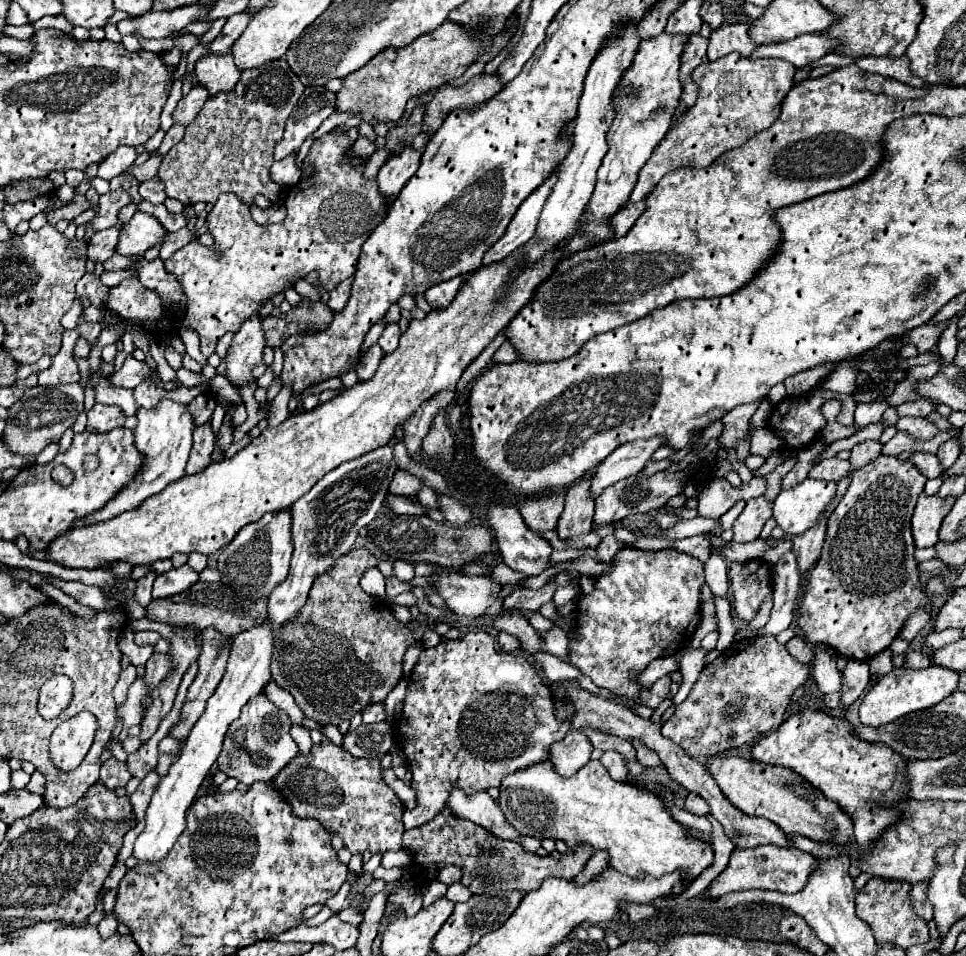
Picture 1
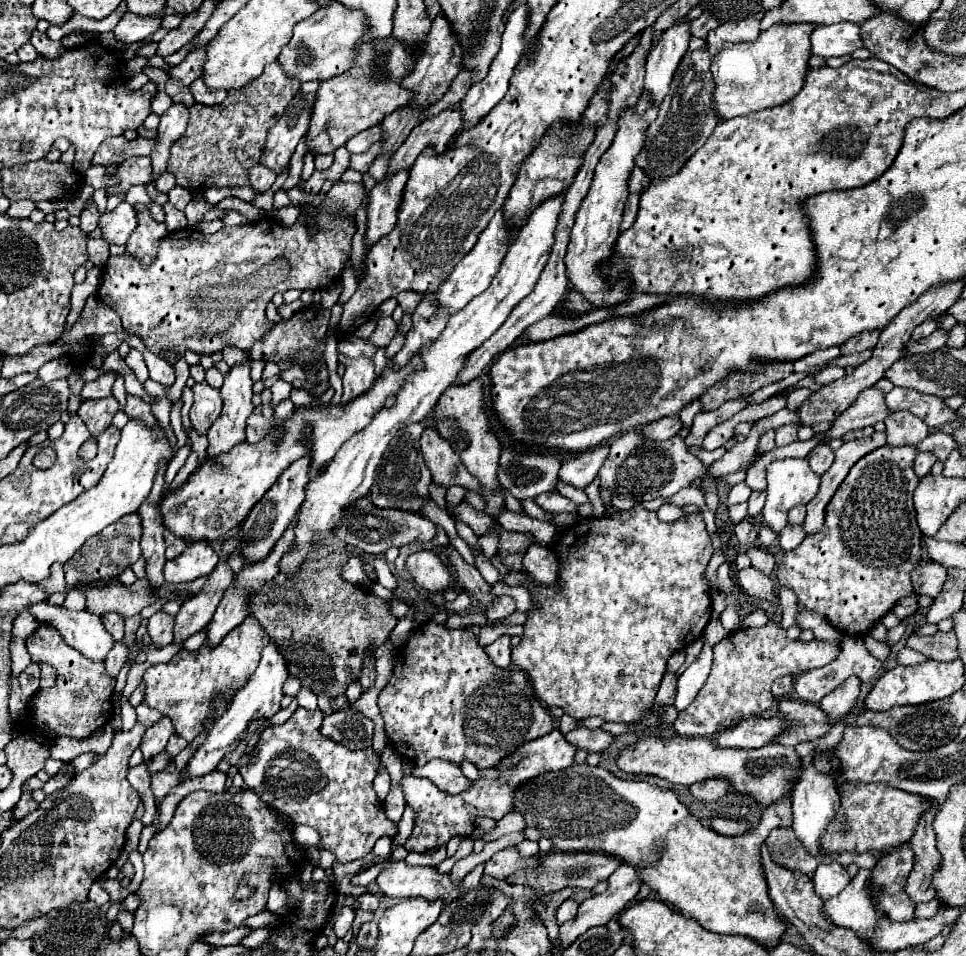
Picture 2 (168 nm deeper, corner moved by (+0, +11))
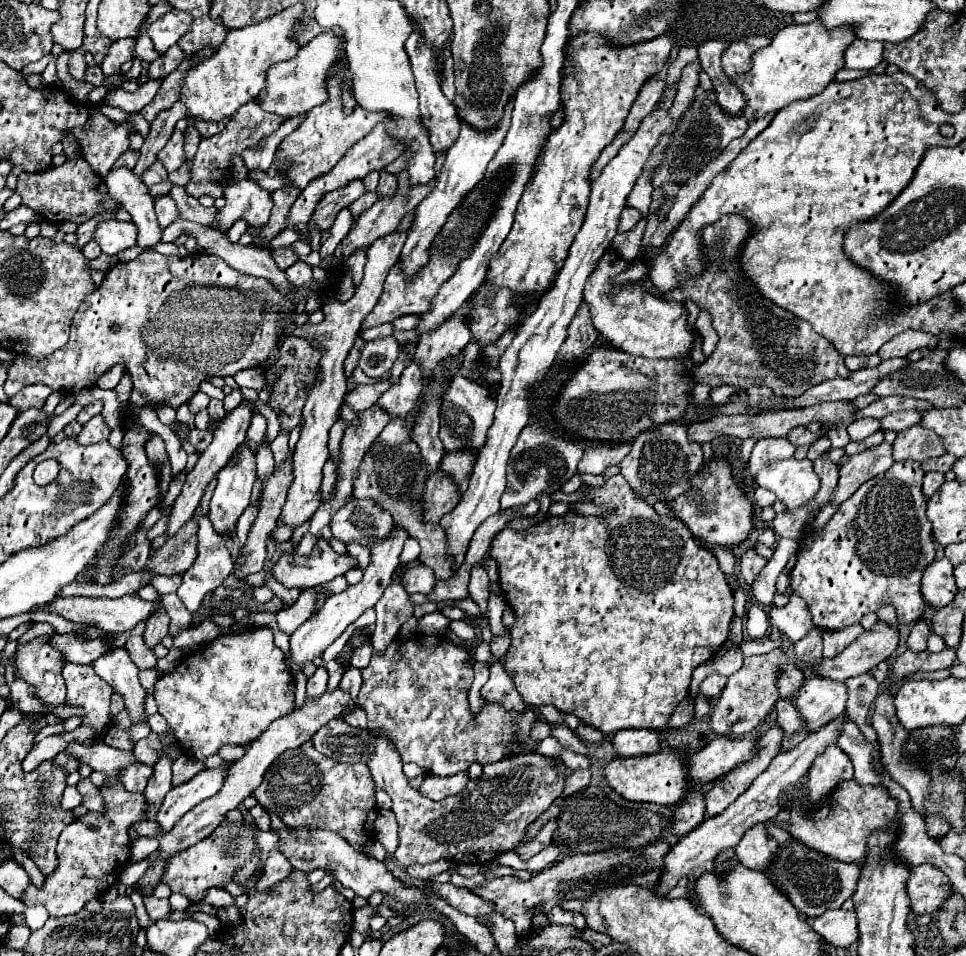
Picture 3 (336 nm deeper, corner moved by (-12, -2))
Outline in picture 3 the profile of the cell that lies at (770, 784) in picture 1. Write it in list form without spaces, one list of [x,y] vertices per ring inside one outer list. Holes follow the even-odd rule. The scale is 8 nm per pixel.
[[[662,749],[650,757],[630,757],[630,759],[614,759],[604,767],[606,783],[624,799],[636,803],[654,803],[654,805],[674,805],[682,801],[688,793],[686,783],[686,759],[680,757],[682,751]]]

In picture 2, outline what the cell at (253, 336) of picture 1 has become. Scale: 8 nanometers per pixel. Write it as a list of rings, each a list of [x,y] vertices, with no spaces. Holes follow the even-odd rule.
[[[246,358],[240,364],[234,364],[230,368],[230,372],[224,376],[224,384],[220,388],[220,396],[222,396],[224,406],[222,406],[220,418],[208,430],[208,456],[228,452],[232,446],[246,440],[246,420],[254,410],[254,404],[252,404],[252,386],[254,386],[254,382],[250,378],[250,362],[252,360]]]

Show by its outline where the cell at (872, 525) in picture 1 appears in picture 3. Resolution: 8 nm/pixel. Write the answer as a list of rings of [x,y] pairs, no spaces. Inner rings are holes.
[[[896,461],[888,471],[866,481],[848,501],[844,501],[824,529],[812,531],[800,541],[796,553],[798,559],[790,571],[790,589],[806,601],[816,627],[824,631],[840,631],[848,625],[860,623],[866,613],[874,613],[882,605],[896,607],[900,625],[914,623],[922,617],[924,599],[920,593],[920,579],[934,559],[932,523],[928,523],[926,517],[922,477],[920,463]]]

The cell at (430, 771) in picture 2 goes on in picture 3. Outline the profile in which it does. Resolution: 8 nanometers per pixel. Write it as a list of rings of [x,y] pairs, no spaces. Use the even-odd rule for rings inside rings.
[[[456,773],[452,777],[432,777],[432,775],[426,775],[422,785],[418,787],[418,791],[428,797],[428,799],[434,799],[434,801],[440,801],[448,795],[456,795],[464,789],[464,785],[468,783],[468,775],[466,773]]]

